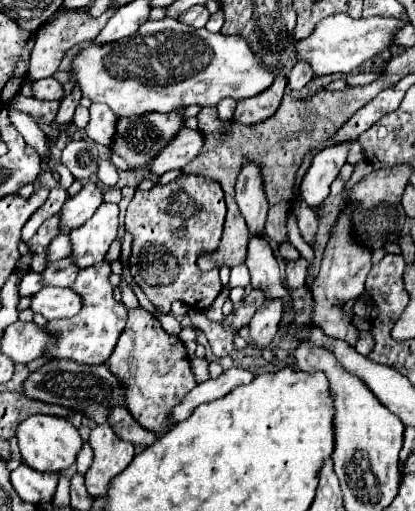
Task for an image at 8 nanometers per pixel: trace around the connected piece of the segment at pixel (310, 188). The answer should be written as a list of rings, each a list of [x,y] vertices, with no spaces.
[[[345,142],[345,146],[327,146],[313,158],[301,182],[301,198],[309,206],[319,206],[329,196],[329,186],[345,164],[351,144],[353,142]]]

